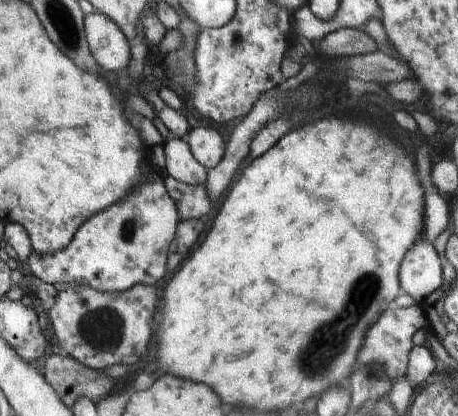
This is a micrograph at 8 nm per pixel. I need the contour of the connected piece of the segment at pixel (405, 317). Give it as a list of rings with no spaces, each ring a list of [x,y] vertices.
[[[417,304],[412,308],[400,308],[395,305],[390,306],[368,330],[364,347],[359,353],[358,366],[378,362],[393,382],[394,380],[404,379],[405,373],[407,372],[409,353],[414,346],[413,337],[418,331],[421,331],[423,326],[428,327],[428,324]]]

